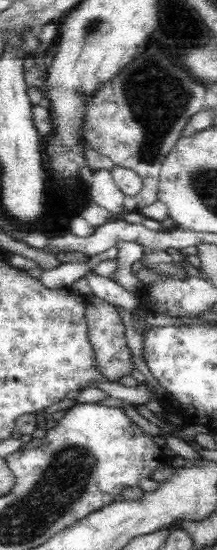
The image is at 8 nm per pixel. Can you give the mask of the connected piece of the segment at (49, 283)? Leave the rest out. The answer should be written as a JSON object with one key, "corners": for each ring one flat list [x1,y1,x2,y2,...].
{"corners":[[113,246,97,256,89,258,89,260,81,263,66,263,55,268,43,269,43,273,37,279,49,290,61,290,71,287,73,282,86,276,95,266,101,262,117,258,117,247]]}

